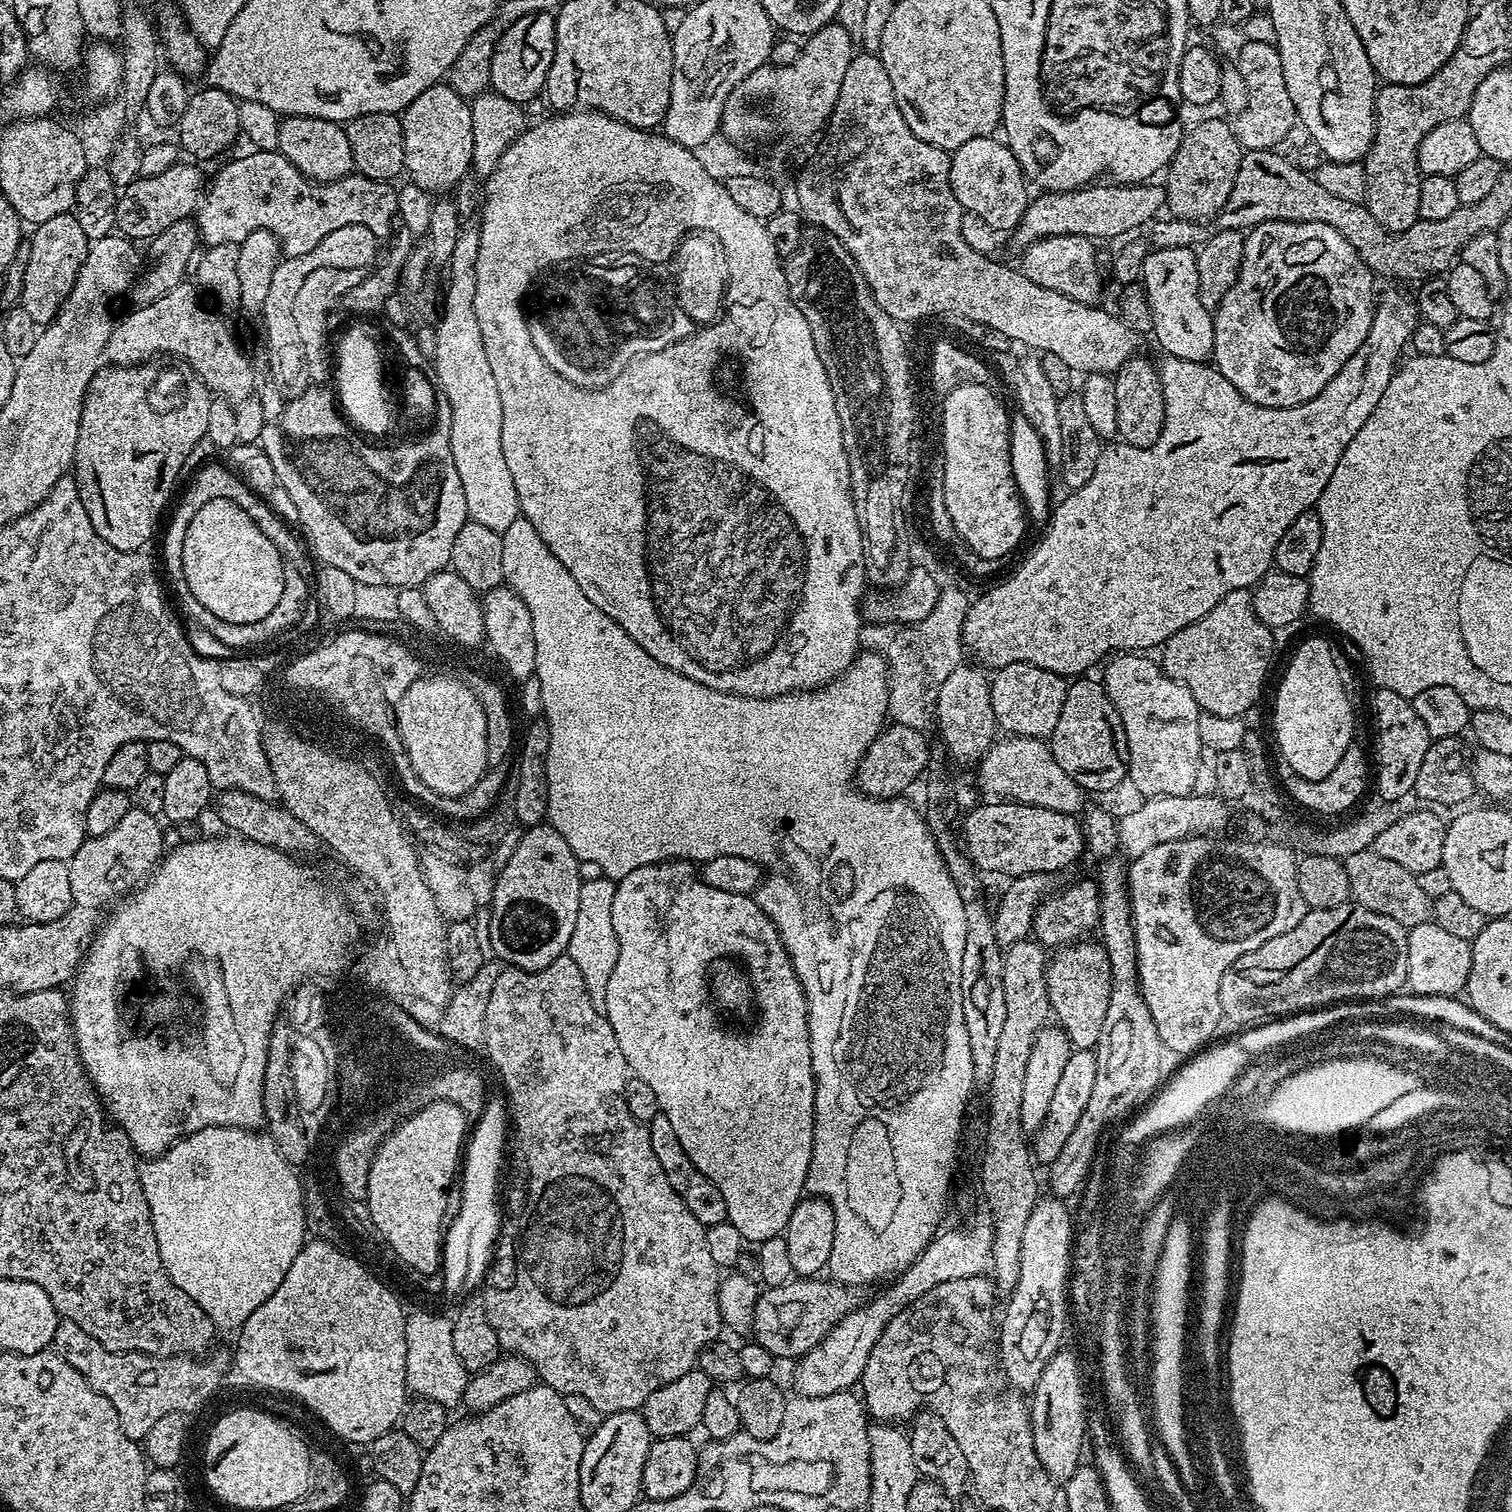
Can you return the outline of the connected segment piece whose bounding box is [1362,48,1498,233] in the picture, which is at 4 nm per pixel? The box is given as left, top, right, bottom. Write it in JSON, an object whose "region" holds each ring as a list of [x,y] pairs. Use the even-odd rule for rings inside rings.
{"region":[[[1462,49],[1454,54],[1426,82],[1414,86],[1384,84],[1376,94],[1376,133],[1370,150],[1363,158],[1366,174],[1367,206],[1376,221],[1389,232],[1401,232],[1420,219],[1418,190],[1422,173],[1418,166],[1418,146],[1434,126],[1463,120],[1474,102],[1474,90],[1498,67],[1498,60],[1475,56]]]}

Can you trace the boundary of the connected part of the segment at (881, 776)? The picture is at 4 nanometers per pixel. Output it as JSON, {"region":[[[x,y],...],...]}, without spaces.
{"region":[[[889,723],[884,731],[880,732],[870,742],[866,754],[860,759],[859,766],[856,767],[856,783],[865,796],[873,796],[875,800],[894,800],[905,795],[904,791],[915,782],[916,779],[923,777],[928,772],[928,749],[929,738],[923,731],[912,729],[897,723]]]}

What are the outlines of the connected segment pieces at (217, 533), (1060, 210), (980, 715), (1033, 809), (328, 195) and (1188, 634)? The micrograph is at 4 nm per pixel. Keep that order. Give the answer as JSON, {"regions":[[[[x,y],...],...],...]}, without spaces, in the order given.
{"regions":[[[[234,501],[207,502],[186,530],[182,551],[182,570],[186,574],[186,582],[202,606],[226,622],[258,622],[270,614],[282,595],[285,567],[286,561],[273,542],[262,534],[250,515]]],[[[1096,182],[1069,192],[1041,191],[1036,194],[1040,196],[1033,195],[1029,199],[1020,224],[1014,229],[1014,237],[1020,246],[1027,246],[1051,236],[1086,236],[1096,242],[1124,236],[1143,224],[1151,225],[1165,211],[1166,188],[1163,183],[1156,183],[1160,182]]],[[[975,663],[960,664],[947,676],[938,690],[935,723],[940,724],[939,739],[947,748],[949,757],[960,764],[975,765],[992,747],[998,736],[994,706],[990,704],[990,676],[983,667]]],[[[988,802],[981,808],[976,808],[968,817],[962,820],[963,849],[972,859],[973,864],[981,873],[993,872],[1003,878],[1015,878],[1026,874],[1046,872],[1055,874],[1063,868],[1068,868],[1080,855],[1085,855],[1084,829],[1076,816],[1062,814],[1058,810],[1046,810],[1029,804],[1015,802]]],[[[252,150],[249,153],[249,156],[240,156],[237,160],[230,161],[225,168],[218,169],[216,177],[209,182],[208,189],[204,189],[204,176],[192,162],[175,164],[162,174],[136,178],[125,192],[123,189],[116,197],[115,231],[133,242],[141,242],[140,240],[148,242],[152,237],[162,234],[166,226],[174,226],[174,222],[194,217],[199,239],[205,245],[220,243],[239,245],[252,231],[264,230],[272,232],[277,237],[285,257],[309,253],[332,230],[348,223],[368,226],[380,242],[387,241],[393,235],[394,225],[398,220],[399,194],[389,181],[353,174],[343,176],[341,180],[329,184],[320,184],[317,180],[303,176],[279,150],[275,152]]],[[[1234,590],[1198,622],[1178,630],[1162,645],[1164,673],[1187,683],[1198,706],[1209,716],[1243,717],[1256,704],[1268,667],[1272,664],[1273,629],[1267,628],[1254,614],[1252,592]]]]}

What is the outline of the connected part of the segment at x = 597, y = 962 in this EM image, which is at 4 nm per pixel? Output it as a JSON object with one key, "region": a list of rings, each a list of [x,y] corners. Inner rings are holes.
{"region":[[[597,875],[596,880],[585,879],[580,885],[578,894],[578,919],[574,921],[574,934],[570,934],[567,956],[574,958],[578,971],[582,973],[582,982],[586,982],[586,994],[590,994],[590,1002],[594,1002],[594,1010],[603,1012],[606,1006],[606,982],[610,982],[610,974],[614,974],[614,962],[618,962],[618,938],[614,934],[614,890],[616,881],[606,876]]]}

